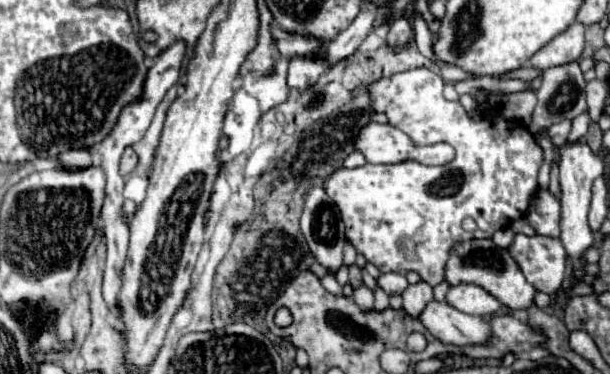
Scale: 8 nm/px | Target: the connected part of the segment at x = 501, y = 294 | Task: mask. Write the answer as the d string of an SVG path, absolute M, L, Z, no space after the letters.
M490 239L466 241L462 245L456 245L452 249L448 265L446 265L446 281L450 285L458 285L458 283L480 285L490 295L494 295L504 307L508 307L512 311L528 309L534 303L534 295L536 295L536 289L526 281L518 263L510 257L510 253L506 249L494 247Z

